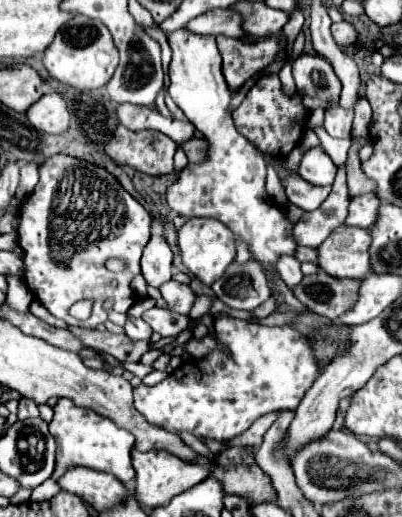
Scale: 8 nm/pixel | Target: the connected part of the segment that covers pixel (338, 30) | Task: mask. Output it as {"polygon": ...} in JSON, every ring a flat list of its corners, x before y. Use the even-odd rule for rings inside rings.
{"polygon":[[342,20,340,24,332,24,332,36,334,36,334,40,338,42,340,48,346,48,346,46,356,42,358,32,356,32,356,28,350,22]]}

